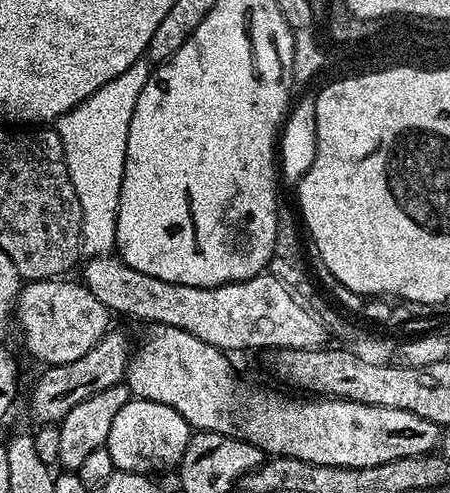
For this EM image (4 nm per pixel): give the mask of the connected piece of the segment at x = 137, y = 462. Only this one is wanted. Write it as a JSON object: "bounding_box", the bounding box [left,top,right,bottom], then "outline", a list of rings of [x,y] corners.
{"bounding_box":[106,397,191,474],"outline":[[[134,397],[117,412],[115,419],[113,419],[112,427],[109,428],[106,448],[118,471],[151,474],[153,470],[176,467],[181,456],[184,455],[185,448],[188,447],[190,435],[191,427],[176,409],[169,407],[169,405],[157,404],[156,401],[145,401],[143,398]]]}

